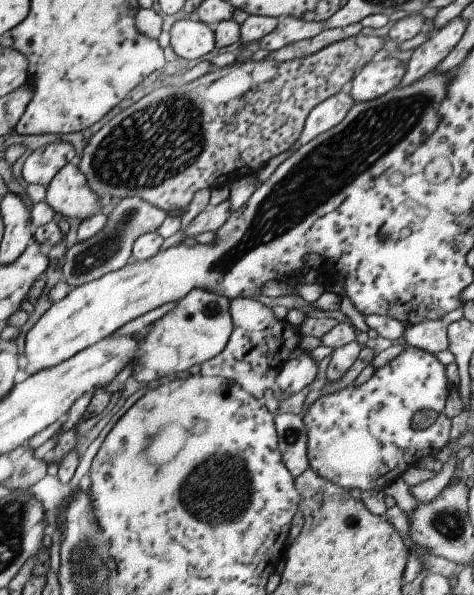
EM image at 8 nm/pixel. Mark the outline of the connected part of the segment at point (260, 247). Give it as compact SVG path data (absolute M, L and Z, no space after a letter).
M454 71L445 74L430 73L406 87L397 87L383 96L366 103L354 103L339 124L316 136L298 148L282 162L272 175L252 192L249 200L237 212L230 213L223 226L214 233L214 245L196 244L193 248L179 243L144 261L126 264L115 272L97 280L75 287L59 302L52 304L38 322L26 334L20 367L27 377L36 372L53 368L69 360L79 351L85 350L100 340L112 335L127 322L168 304L180 301L190 290L212 291L228 300L253 298L268 280L280 280L284 276L295 276L296 272L308 270L302 261L305 250L305 233L318 218L334 211L350 194L368 189L376 178L393 165L400 164L436 129L439 122L439 107L445 98L446 86Z

